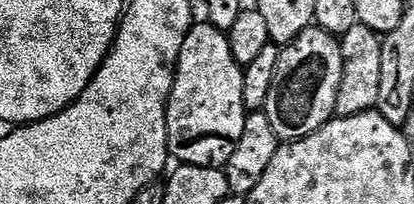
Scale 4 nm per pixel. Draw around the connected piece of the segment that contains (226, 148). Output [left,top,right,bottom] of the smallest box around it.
[167,22,248,169]

